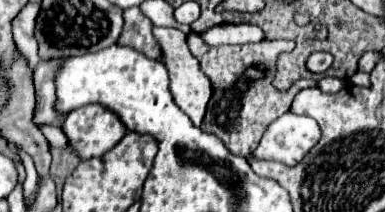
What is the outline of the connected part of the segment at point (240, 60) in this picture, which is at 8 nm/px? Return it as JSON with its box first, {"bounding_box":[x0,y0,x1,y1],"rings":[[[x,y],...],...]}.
{"bounding_box":[188,33,316,157],"rings":[[[190,33],[188,47],[190,53],[194,53],[194,57],[200,61],[202,71],[206,71],[206,77],[212,81],[214,87],[214,97],[208,103],[208,113],[204,115],[202,131],[214,133],[234,155],[242,157],[250,155],[250,151],[258,147],[258,141],[266,131],[266,127],[278,115],[284,115],[290,109],[296,93],[306,87],[316,87],[314,79],[300,79],[288,91],[276,91],[272,87],[276,57],[278,53],[288,49],[282,41],[208,47],[198,33]]]}

